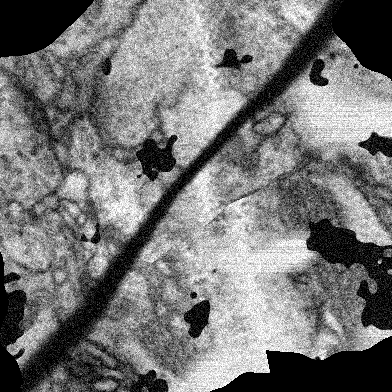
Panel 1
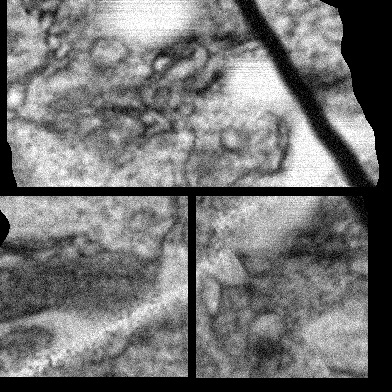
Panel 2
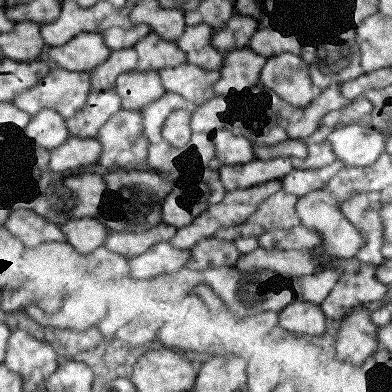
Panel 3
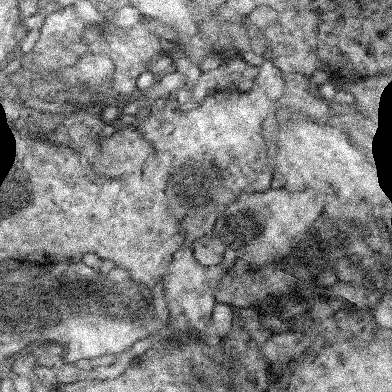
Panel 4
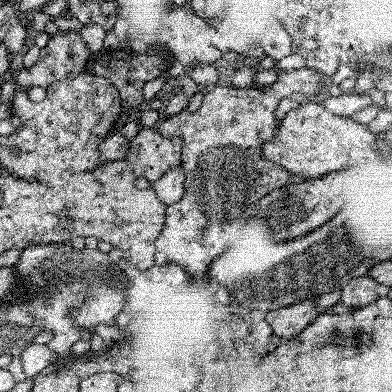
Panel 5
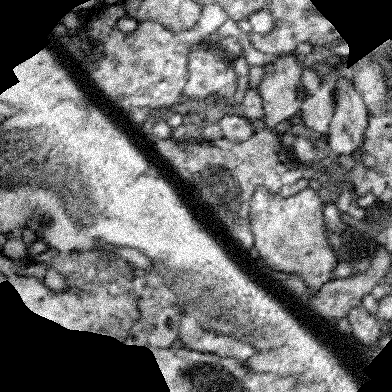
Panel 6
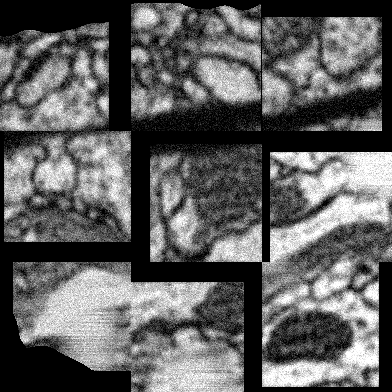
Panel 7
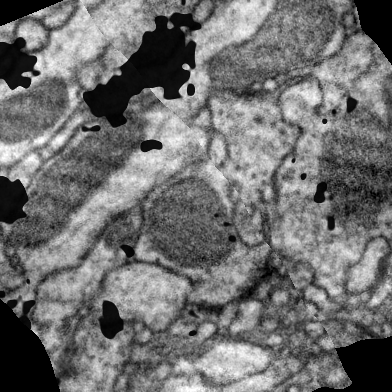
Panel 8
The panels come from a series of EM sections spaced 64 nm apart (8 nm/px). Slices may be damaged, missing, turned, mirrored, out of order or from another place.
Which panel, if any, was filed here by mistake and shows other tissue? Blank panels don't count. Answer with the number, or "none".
3

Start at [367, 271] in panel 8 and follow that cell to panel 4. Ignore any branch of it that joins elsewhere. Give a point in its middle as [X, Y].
[50, 54]

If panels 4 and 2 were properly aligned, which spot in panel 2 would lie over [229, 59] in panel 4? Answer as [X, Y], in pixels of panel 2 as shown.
[240, 38]

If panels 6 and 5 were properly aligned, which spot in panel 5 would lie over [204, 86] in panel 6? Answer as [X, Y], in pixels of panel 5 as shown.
[133, 88]

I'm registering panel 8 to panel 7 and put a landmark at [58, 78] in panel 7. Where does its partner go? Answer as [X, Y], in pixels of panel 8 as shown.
[354, 271]

